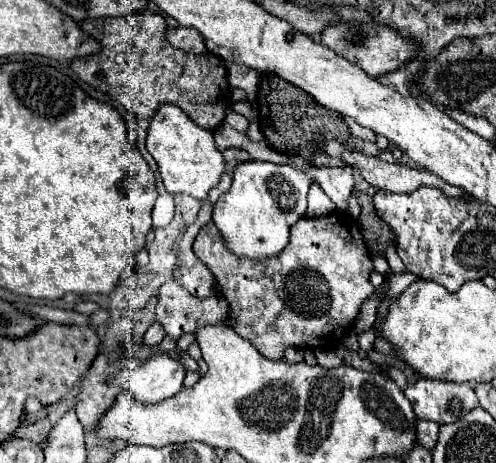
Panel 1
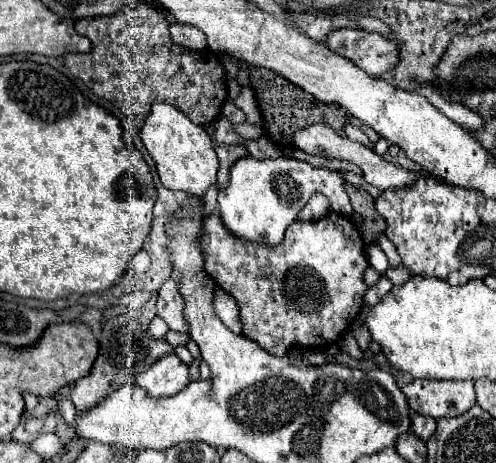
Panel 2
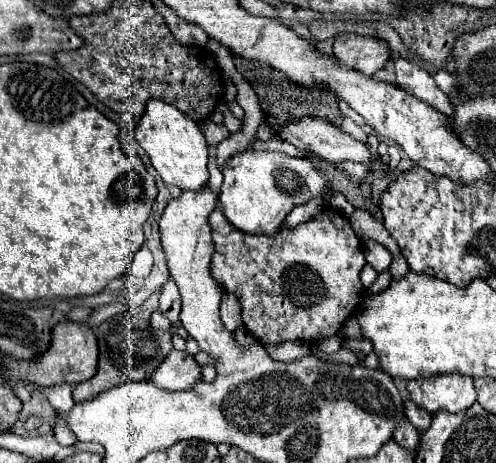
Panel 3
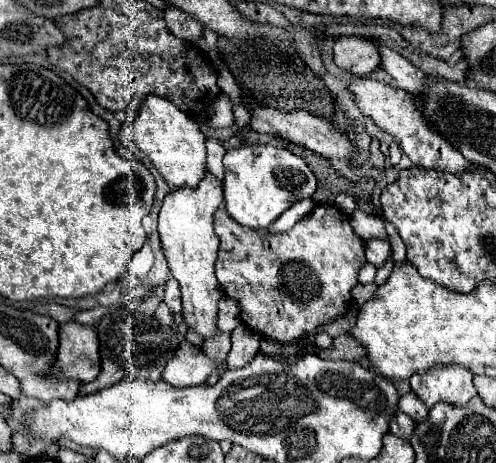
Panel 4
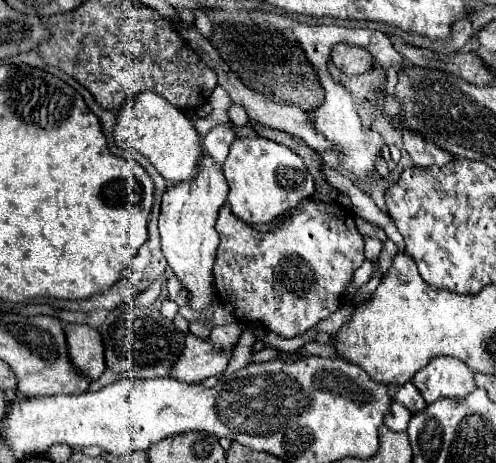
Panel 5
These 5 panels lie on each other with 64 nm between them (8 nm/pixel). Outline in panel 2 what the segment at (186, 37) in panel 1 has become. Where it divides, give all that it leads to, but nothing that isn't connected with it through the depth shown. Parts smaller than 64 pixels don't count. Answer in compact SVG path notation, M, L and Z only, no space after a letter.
M172 24L169 27L170 36L178 46L184 46L192 52L200 52L206 48L206 36L192 26L184 26L184 24Z

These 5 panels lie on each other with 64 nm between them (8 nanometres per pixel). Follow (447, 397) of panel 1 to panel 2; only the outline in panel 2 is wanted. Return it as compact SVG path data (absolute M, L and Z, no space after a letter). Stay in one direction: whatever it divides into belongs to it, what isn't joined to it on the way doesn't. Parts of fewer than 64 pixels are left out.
M414 380L402 392L416 414L434 420L462 416L476 404L472 380Z

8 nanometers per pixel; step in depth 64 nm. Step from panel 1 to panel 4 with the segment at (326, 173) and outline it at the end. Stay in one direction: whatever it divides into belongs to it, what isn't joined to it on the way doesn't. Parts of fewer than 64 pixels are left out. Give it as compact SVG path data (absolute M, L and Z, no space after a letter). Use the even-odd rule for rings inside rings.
M242 144L224 156L224 204L230 218L246 228L266 230L282 212L316 192L316 176L308 164L284 148ZM344 193L338 194L335 198L334 205L338 209L342 210L342 212L346 212L346 214L352 214L352 212L354 212L354 208L356 208L356 202Z

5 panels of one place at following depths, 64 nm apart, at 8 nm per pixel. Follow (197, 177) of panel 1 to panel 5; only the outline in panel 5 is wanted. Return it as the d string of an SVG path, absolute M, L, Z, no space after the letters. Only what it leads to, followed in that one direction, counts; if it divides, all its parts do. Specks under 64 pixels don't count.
M144 92L136 96L134 104L122 110L118 126L114 130L114 138L118 146L132 148L144 154L168 184L194 180L198 174L198 162L204 156L202 136L194 128L192 120L154 92Z

